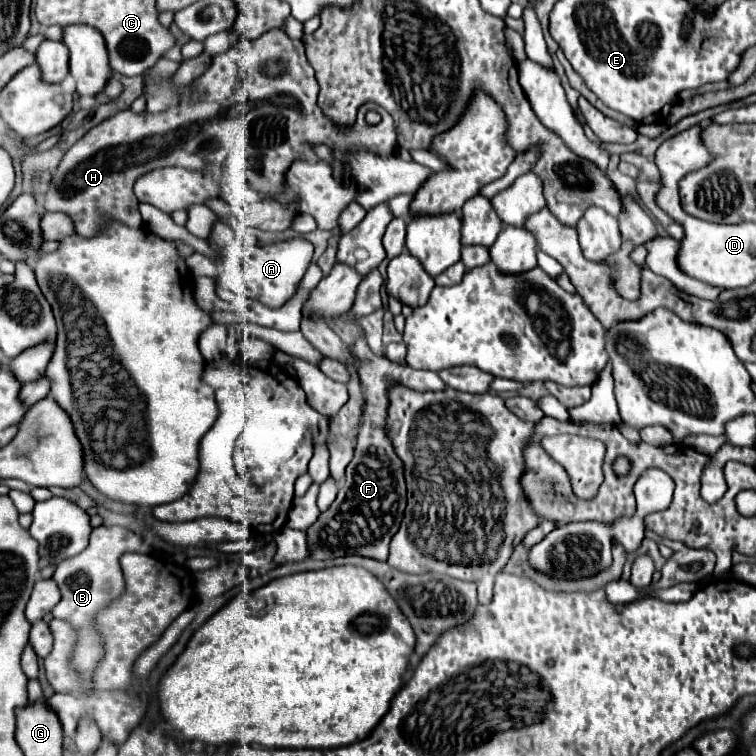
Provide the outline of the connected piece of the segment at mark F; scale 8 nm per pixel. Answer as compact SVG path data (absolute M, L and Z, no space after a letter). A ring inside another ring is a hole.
M360 337L354 345L354 355L358 355L358 379L366 387L364 399L364 423L358 431L358 443L352 461L346 467L346 483L338 489L334 503L320 513L320 517L304 529L308 557L318 561L328 561L346 555L362 555L378 561L386 561L388 543L400 527L406 509L406 479L404 463L396 455L392 441L386 435L386 413L388 413L388 387L400 383L414 391L444 391L446 385L432 371L418 371L406 363L392 363L386 357L376 357L366 339Z

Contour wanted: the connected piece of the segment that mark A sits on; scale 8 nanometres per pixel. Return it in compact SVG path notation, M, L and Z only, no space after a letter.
M292 237L268 243L264 247L252 247L242 261L242 271L250 291L250 299L256 299L272 309L282 307L296 295L298 285L312 261L312 255L314 255L314 245L304 237Z

